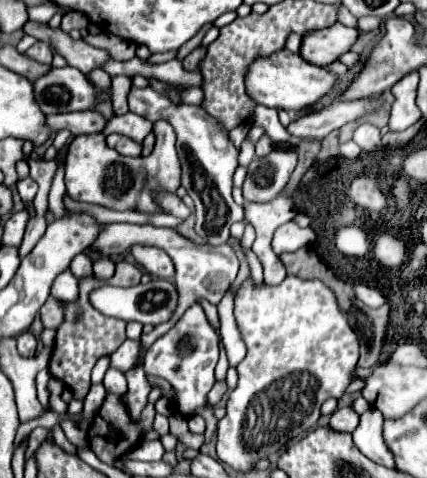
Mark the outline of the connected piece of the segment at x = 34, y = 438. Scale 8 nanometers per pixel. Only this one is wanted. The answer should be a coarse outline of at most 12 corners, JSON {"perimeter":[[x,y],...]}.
{"perimeter":[[37,427],[29,434],[27,461],[48,438],[51,429]]}

